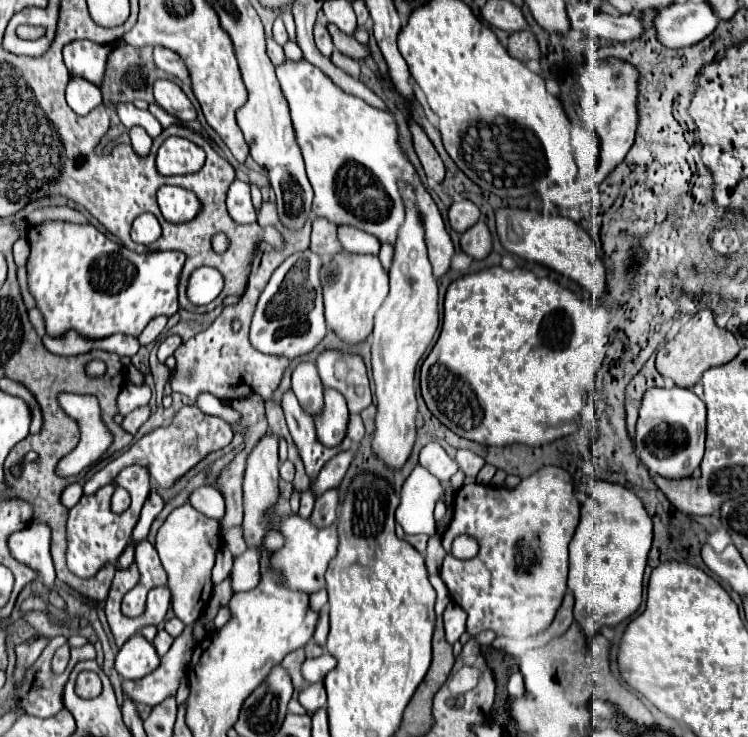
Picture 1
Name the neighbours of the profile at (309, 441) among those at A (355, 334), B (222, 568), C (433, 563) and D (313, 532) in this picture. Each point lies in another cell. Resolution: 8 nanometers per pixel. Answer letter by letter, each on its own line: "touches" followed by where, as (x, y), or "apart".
A: apart
B: apart
C: apart
D: apart

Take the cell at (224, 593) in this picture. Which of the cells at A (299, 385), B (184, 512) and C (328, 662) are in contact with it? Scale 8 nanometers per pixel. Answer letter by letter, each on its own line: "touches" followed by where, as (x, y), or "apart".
A: apart
B: touches (209, 600)
C: apart

